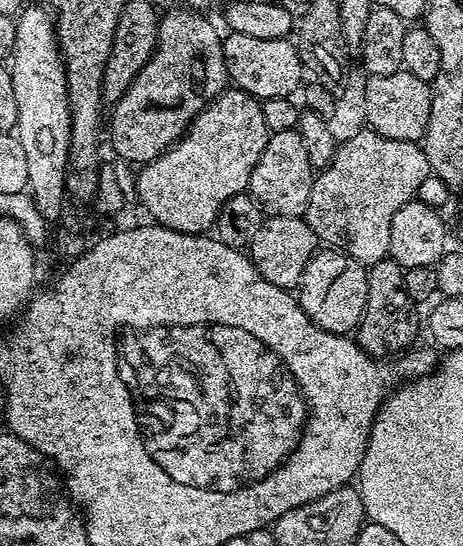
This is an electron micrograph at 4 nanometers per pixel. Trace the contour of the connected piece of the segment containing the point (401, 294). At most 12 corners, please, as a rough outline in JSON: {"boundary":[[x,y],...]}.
{"boundary":[[368,264],[355,342],[384,360],[412,348],[418,308],[403,269]]}

